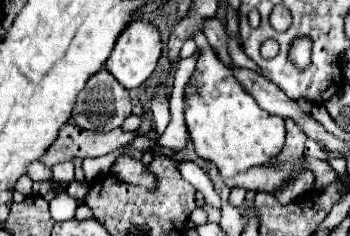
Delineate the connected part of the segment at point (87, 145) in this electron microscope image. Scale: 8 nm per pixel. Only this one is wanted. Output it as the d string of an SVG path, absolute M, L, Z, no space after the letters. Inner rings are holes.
M64 124L56 142L46 150L46 156L42 156L42 162L52 168L76 156L80 158L104 156L116 148L130 144L136 136L138 132L122 132L120 128L116 128L114 132L98 134L98 132L80 130L74 124Z

